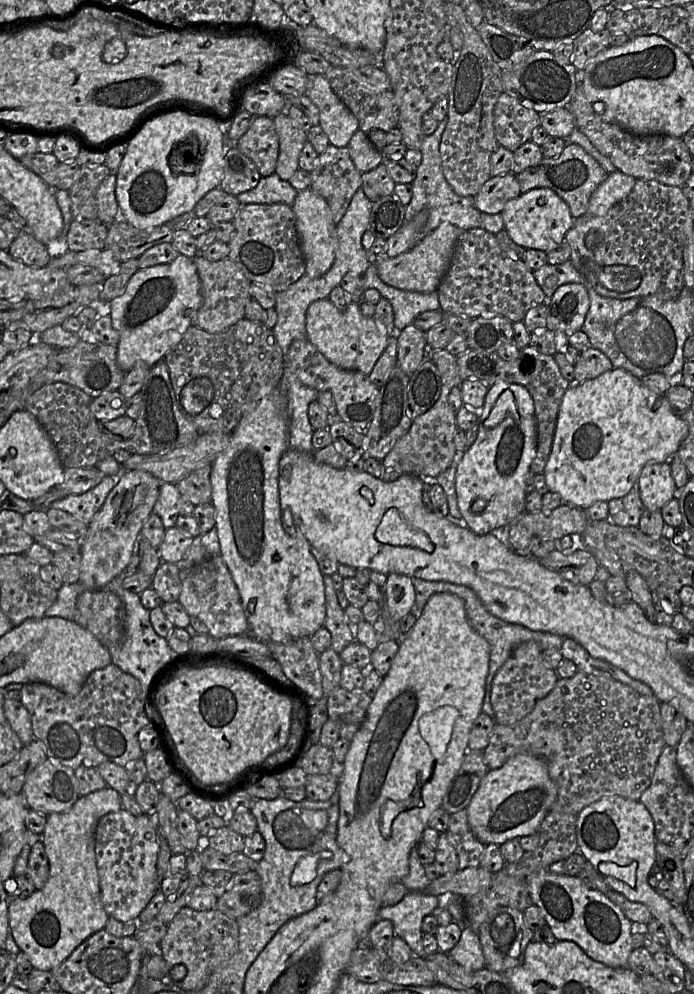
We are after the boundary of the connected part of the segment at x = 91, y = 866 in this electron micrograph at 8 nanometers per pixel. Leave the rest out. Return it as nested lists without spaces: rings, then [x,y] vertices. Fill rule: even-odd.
[[[106,787],[80,796],[66,812],[52,813],[47,816],[42,841],[49,860],[48,880],[42,889],[35,890],[27,898],[10,896],[8,904],[9,932],[35,969],[51,971],[65,961],[92,934],[105,929],[109,915],[101,900],[95,855],[95,831],[99,820],[104,815],[117,812],[122,808],[121,794],[115,789]]]

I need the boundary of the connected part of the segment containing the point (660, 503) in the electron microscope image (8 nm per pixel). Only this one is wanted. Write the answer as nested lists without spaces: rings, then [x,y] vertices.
[[[669,462],[645,465],[637,484],[646,510],[660,510],[675,497],[676,485]]]

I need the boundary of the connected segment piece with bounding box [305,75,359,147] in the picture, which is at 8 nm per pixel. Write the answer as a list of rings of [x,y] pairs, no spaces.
[[[324,75],[310,77],[306,94],[319,109],[319,126],[327,135],[330,144],[347,147],[359,129],[357,117],[334,93]]]

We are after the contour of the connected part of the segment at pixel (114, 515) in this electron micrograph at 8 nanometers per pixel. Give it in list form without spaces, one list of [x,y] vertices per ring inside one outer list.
[[[126,470],[118,479],[118,483],[89,523],[86,536],[82,539],[79,581],[87,590],[105,588],[125,570],[133,556],[142,526],[152,514],[159,497],[161,481],[149,472]]]

